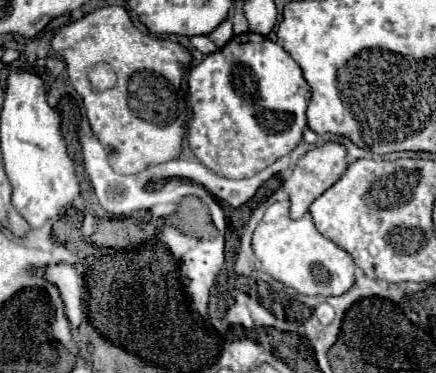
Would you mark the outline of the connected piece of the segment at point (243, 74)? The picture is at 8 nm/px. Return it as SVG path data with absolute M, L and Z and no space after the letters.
M245 32L233 36L221 50L207 54L195 64L187 78L187 102L193 110L193 118L187 124L187 142L193 156L211 172L227 178L247 178L267 168L277 158L289 154L303 136L307 124L305 110L311 98L311 90L303 78L297 62L267 36Z

